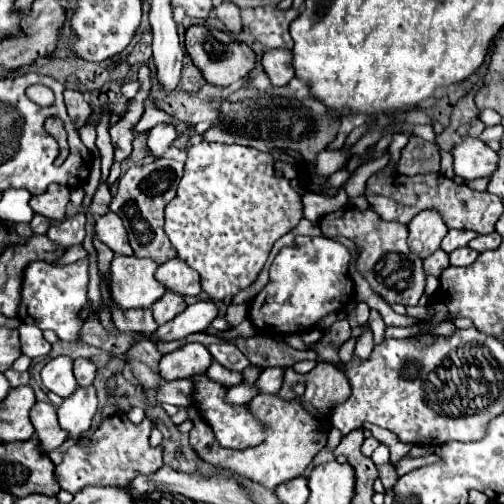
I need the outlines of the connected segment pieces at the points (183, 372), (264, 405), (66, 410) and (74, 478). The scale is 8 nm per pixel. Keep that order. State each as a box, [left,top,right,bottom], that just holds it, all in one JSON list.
[[160,344,212,380],[190,394,328,490],[58,384,98,438],[56,412,162,494]]

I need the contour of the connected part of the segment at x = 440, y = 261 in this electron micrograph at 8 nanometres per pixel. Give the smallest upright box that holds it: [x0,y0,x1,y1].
[424,250,450,276]

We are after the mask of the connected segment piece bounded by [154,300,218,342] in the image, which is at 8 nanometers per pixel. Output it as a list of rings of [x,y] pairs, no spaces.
[[[200,300],[190,304],[180,316],[166,322],[156,330],[156,338],[164,342],[186,338],[194,332],[206,332],[212,320],[218,316],[218,306],[212,300]]]

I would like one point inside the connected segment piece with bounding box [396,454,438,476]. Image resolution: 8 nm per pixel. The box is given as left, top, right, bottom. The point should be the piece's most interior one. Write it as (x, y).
(407, 464)

